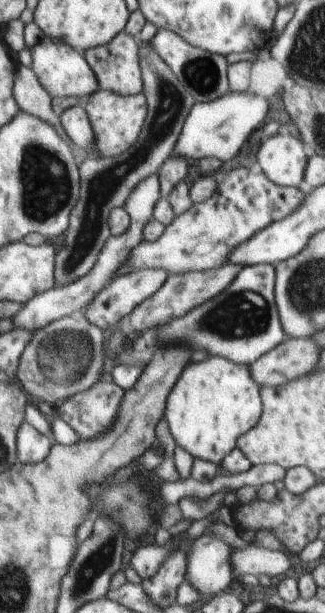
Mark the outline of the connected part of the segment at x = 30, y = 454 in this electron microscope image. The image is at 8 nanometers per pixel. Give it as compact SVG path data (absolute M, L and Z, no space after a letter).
M24 421L18 433L19 461L22 464L35 464L48 457L52 447L50 439L42 435L32 425Z

